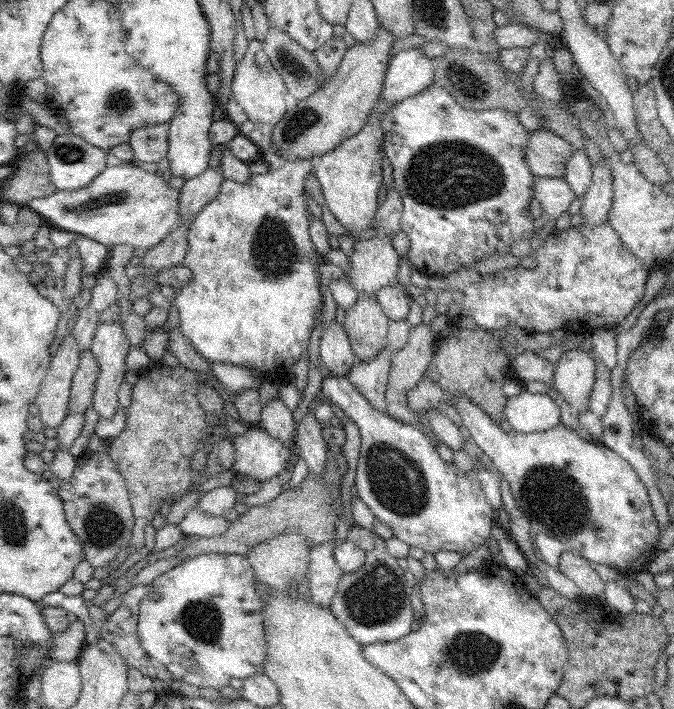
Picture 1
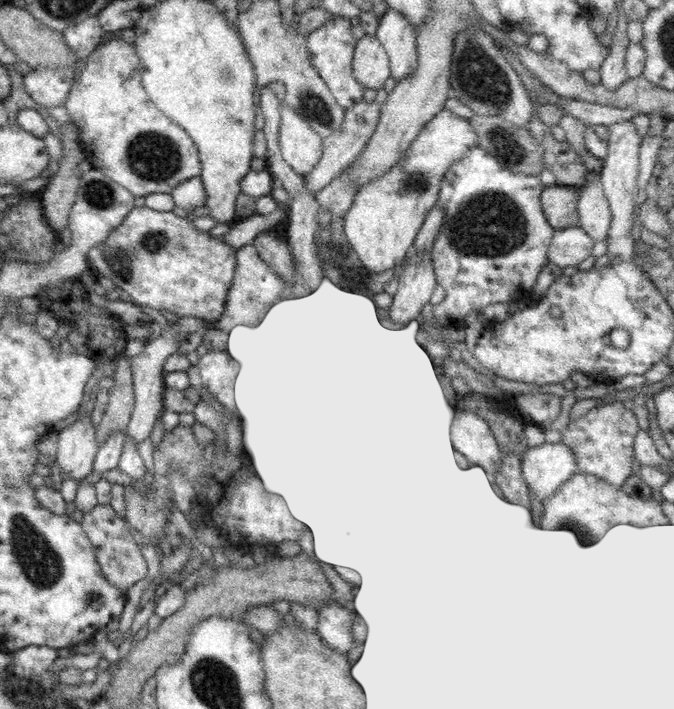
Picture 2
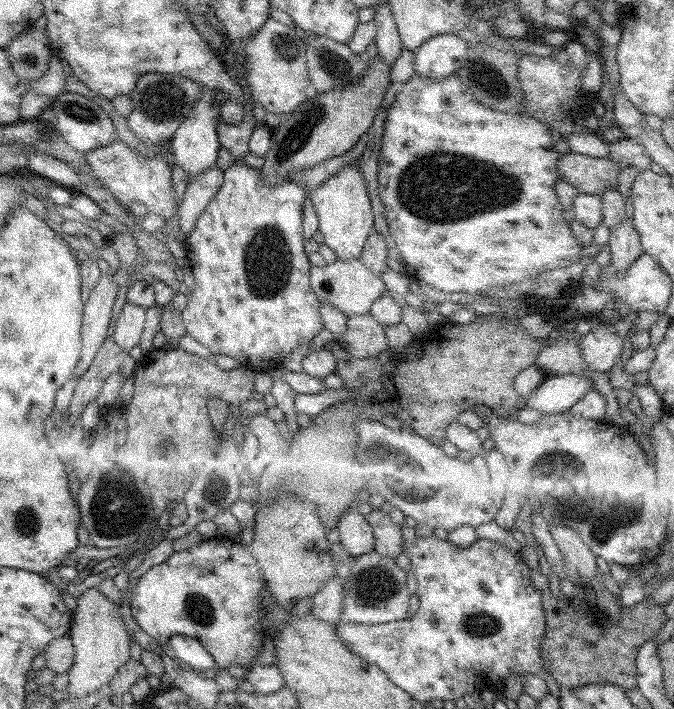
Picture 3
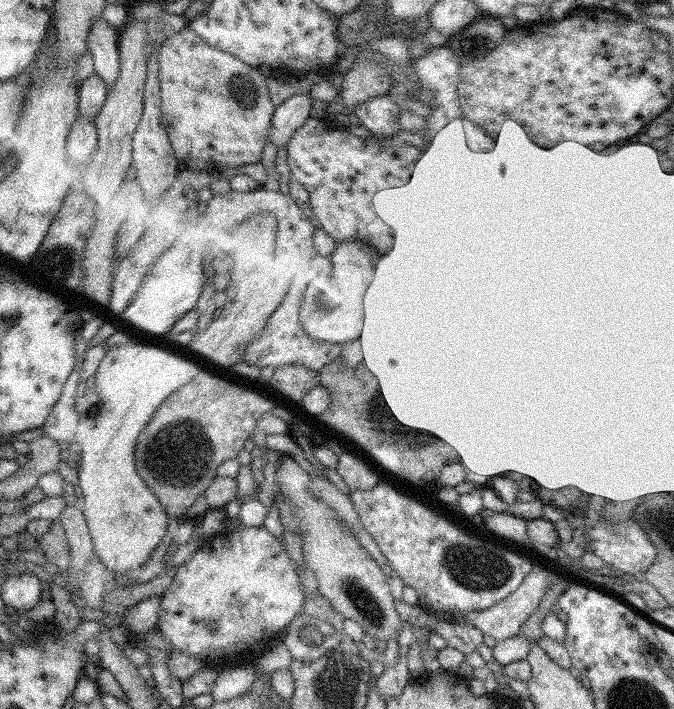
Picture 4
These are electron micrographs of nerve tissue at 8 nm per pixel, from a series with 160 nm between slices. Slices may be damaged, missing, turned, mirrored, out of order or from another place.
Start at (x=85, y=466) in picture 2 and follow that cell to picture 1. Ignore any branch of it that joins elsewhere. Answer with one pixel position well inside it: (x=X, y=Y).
(x=52, y=398)

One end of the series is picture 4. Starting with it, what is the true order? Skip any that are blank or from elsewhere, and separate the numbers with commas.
4, 3, 1, 2

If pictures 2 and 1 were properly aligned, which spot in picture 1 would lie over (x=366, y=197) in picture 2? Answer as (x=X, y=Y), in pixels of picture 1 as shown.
(x=332, y=143)

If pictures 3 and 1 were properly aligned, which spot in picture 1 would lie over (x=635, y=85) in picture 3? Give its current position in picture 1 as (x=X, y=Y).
(x=615, y=65)

